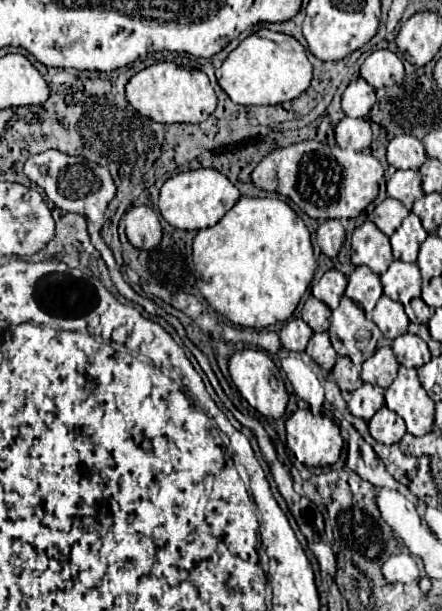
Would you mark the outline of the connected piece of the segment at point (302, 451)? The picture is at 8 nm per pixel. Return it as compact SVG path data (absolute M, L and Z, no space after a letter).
M297 410L285 422L287 446L305 466L329 466L341 456L343 438L337 424L325 414Z

